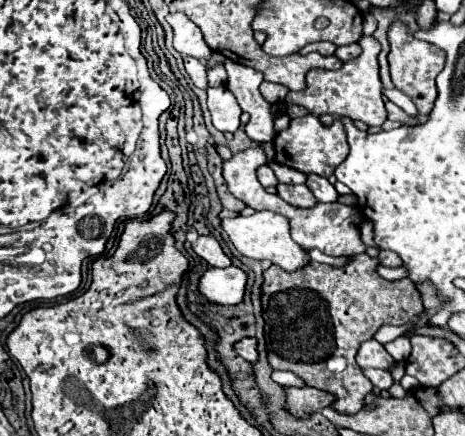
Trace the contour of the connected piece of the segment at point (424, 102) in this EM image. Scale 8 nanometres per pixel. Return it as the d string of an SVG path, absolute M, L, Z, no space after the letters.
M397 22L391 32L389 32L389 44L391 44L391 52L389 52L389 68L391 68L391 80L395 84L395 88L399 88L401 92L405 92L413 104L417 106L417 112L421 116L427 116L431 112L431 106L437 98L437 88L435 88L435 76L443 70L445 66L445 52L439 50L437 46L417 40L413 38L413 34L407 32L407 28Z

